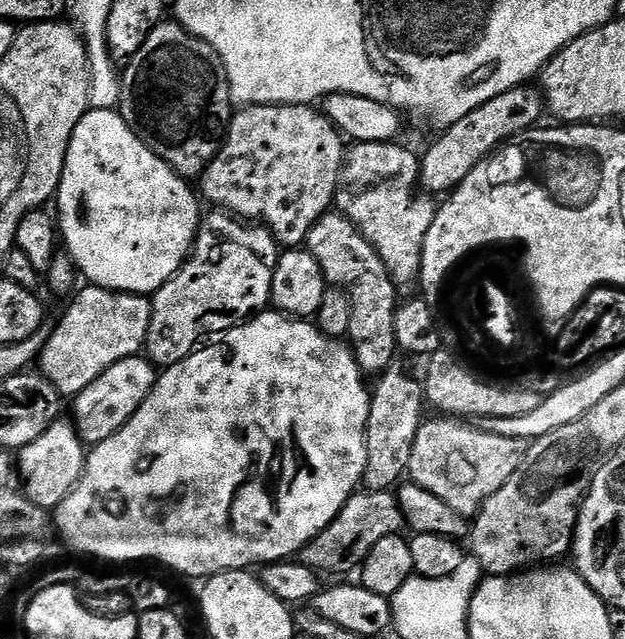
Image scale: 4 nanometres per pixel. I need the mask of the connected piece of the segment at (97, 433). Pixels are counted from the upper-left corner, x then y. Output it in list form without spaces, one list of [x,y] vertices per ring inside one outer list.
[[[141,354],[128,357],[124,361],[116,361],[112,369],[104,369],[88,389],[73,396],[74,416],[72,421],[78,428],[79,435],[87,444],[93,445],[112,437],[112,433],[119,431],[125,423],[140,409],[140,405],[154,388],[159,372],[149,358]]]

